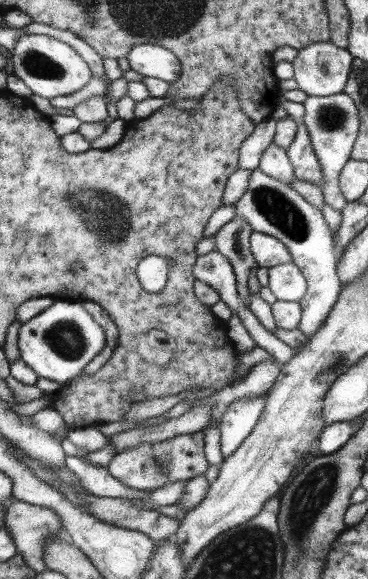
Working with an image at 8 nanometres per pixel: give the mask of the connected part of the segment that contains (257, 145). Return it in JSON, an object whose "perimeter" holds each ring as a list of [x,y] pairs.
{"perimeter":[[[271,116],[254,125],[254,130],[240,146],[239,166],[255,170],[266,148],[272,143],[276,131],[276,122]]]}

